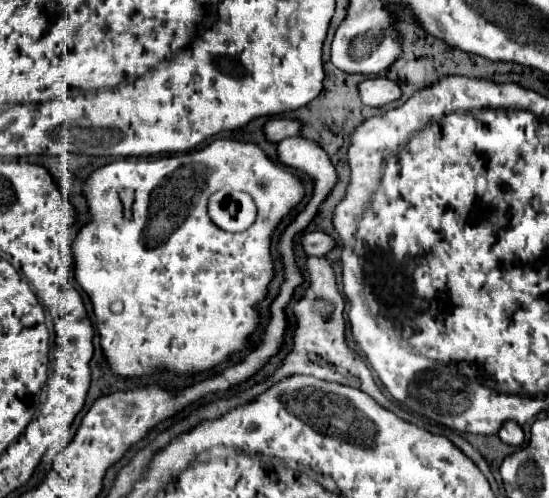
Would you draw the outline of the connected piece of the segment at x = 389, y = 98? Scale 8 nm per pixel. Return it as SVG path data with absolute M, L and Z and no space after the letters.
M368 78L360 84L360 98L366 106L386 106L402 98L402 90L396 82L388 78Z

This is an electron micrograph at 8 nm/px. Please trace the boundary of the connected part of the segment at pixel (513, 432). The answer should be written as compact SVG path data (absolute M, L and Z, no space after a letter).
M508 422L506 426L502 426L502 430L498 430L498 436L510 446L522 446L524 442L524 432L516 422Z

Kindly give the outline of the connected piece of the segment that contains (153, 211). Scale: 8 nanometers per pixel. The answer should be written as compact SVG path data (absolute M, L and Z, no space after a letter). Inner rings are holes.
M218 138L218 140L210 142L206 148L192 150L186 154L162 156L156 160L118 160L118 162L112 162L112 164L106 164L106 166L94 170L88 176L86 186L84 186L84 200L86 200L86 206L90 212L90 222L76 234L74 244L72 244L72 254L74 254L74 266L76 266L76 282L82 284L82 290L92 300L95 327L100 334L100 344L110 370L120 380L136 380L136 378L150 376L154 372L172 372L176 376L192 378L196 374L202 374L202 372L226 362L232 354L246 350L250 346L250 336L258 328L258 322L260 322L258 306L268 296L268 286L274 278L274 262L272 262L272 252L270 252L272 234L278 228L278 224L282 222L282 218L288 216L290 210L294 210L302 202L304 194L306 194L306 188L298 174L294 174L290 168L270 160L268 154L260 146L256 146L252 142L232 140L232 138ZM226 184L230 184L234 190L242 190L242 192L250 194L258 208L256 222L248 230L238 232L238 234L220 230L206 214L208 198L214 192L222 190ZM122 192L134 194L134 200L130 206L124 204L124 200L120 198Z

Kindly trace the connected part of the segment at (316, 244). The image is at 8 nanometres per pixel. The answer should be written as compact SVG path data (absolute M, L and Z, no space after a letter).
M310 232L302 236L302 246L308 256L326 256L336 248L336 242L324 232Z

